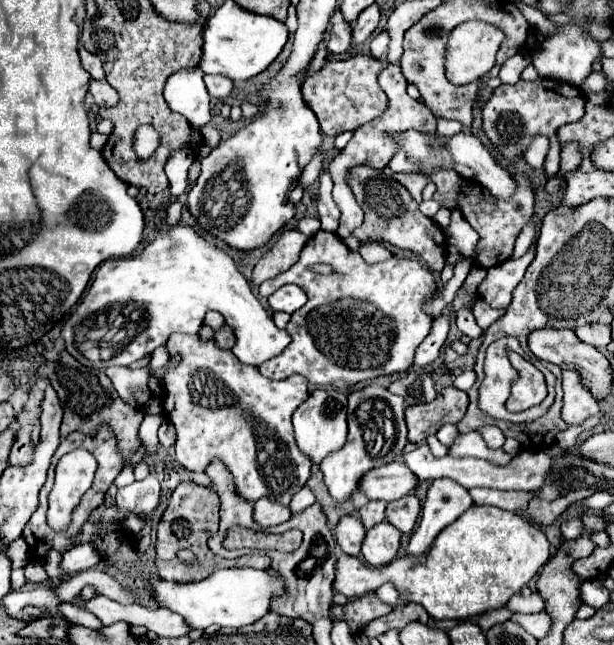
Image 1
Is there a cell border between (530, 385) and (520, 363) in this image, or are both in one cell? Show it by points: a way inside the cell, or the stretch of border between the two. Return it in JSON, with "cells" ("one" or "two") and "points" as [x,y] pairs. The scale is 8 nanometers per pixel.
{"cells":"one","points":[[526,374]]}

